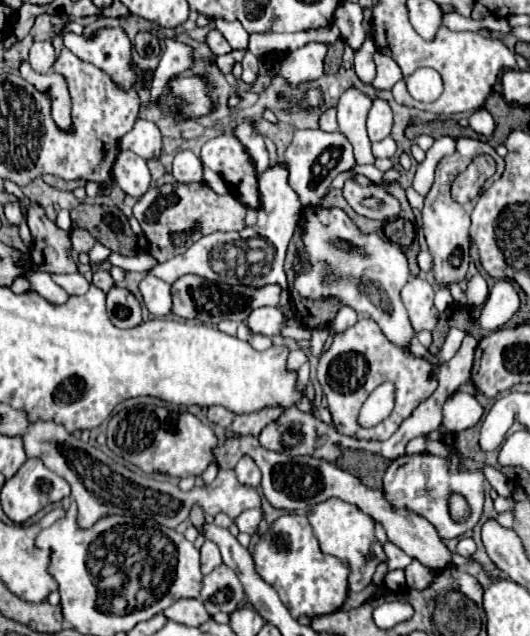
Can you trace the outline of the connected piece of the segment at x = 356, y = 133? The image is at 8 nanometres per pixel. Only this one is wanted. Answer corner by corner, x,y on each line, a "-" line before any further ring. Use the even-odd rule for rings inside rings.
349,88
337,106
337,122
339,122
339,132
347,136
355,150
355,160
357,164
373,164
375,156
371,154
371,142
367,138
365,130
365,120
367,112
371,108
371,100
361,94
357,88

